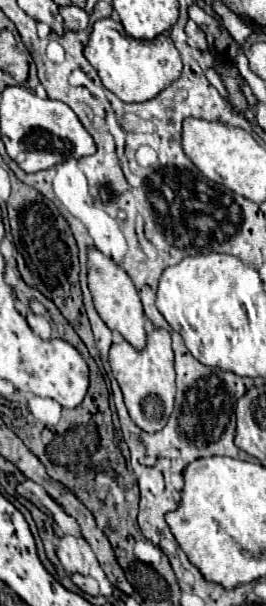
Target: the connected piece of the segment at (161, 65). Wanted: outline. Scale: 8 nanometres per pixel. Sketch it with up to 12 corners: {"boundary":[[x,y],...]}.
{"boundary":[[98,20],[84,50],[122,102],[146,102],[182,72],[174,42]]}

